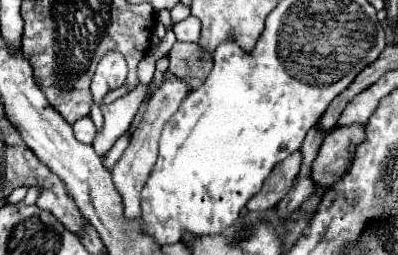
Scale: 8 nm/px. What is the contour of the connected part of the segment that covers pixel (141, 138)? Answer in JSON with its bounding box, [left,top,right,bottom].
[112,79,188,219]

